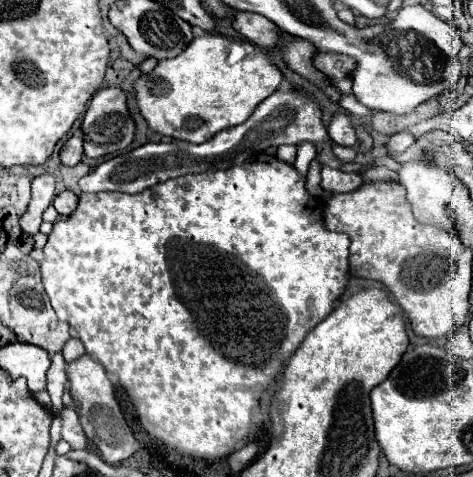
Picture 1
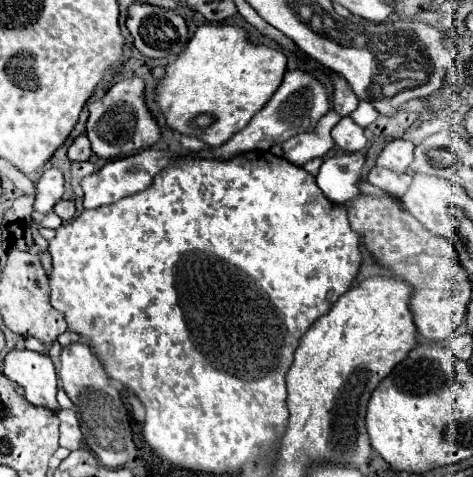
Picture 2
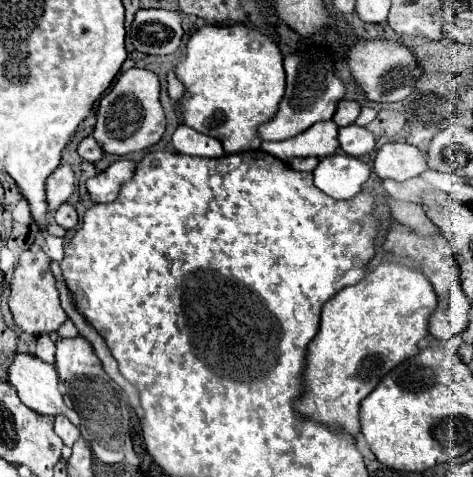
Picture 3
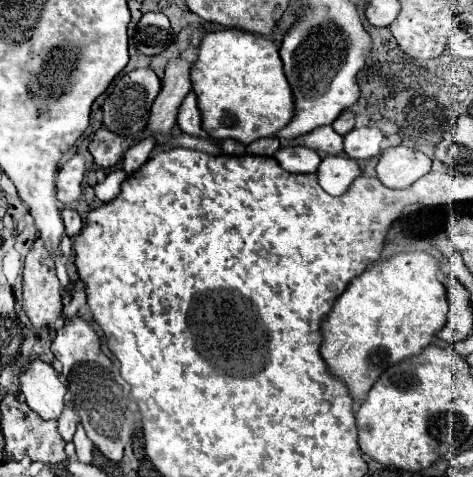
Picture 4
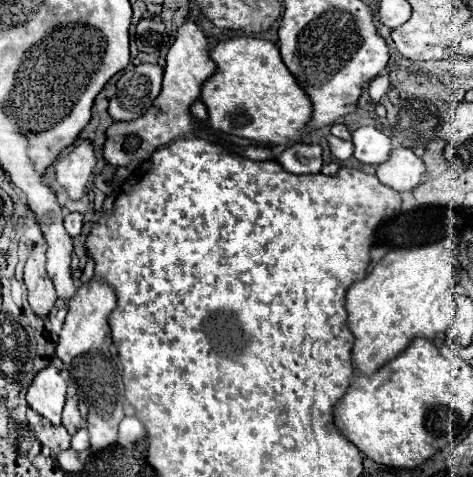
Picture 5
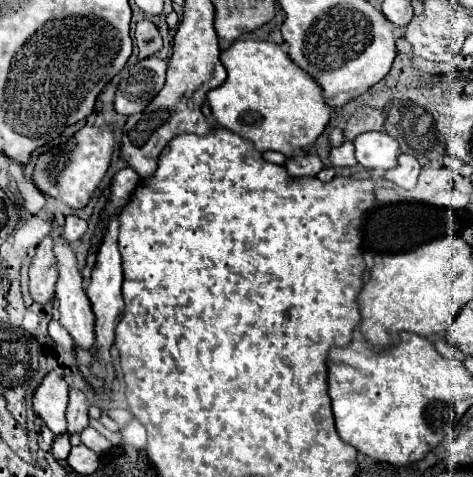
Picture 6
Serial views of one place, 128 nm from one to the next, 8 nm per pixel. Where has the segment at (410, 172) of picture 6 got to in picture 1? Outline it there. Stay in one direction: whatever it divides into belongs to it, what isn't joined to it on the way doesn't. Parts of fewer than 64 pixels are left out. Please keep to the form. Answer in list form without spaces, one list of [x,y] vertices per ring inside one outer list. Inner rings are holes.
[[[396,132],[396,134],[392,134],[392,136],[388,138],[386,148],[392,150],[392,152],[404,152],[406,148],[410,148],[410,146],[414,144],[414,140],[416,140],[416,138],[414,138],[410,132]]]

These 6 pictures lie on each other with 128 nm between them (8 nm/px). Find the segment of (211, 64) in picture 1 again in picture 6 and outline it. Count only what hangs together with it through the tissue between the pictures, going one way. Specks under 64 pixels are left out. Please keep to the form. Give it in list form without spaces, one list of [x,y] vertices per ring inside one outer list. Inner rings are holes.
[[[236,40],[220,54],[228,78],[206,94],[218,126],[246,136],[258,152],[276,150],[292,156],[294,148],[310,148],[324,132],[332,110],[324,104],[320,86],[304,74],[274,42]]]

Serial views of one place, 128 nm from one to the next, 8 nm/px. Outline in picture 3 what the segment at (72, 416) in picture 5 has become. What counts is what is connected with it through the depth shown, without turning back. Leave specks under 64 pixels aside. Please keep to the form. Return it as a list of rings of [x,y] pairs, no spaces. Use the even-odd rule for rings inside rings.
[[[56,416],[54,430],[64,440],[66,446],[74,446],[74,442],[80,438],[80,430],[66,416]]]

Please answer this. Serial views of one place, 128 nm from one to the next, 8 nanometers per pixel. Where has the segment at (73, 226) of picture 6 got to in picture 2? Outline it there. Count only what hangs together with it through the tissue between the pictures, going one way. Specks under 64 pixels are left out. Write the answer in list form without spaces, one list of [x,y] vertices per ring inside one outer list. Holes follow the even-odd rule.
[[[60,200],[60,202],[54,206],[54,212],[56,212],[64,222],[72,220],[74,214],[76,214],[76,210],[74,210],[74,200]]]

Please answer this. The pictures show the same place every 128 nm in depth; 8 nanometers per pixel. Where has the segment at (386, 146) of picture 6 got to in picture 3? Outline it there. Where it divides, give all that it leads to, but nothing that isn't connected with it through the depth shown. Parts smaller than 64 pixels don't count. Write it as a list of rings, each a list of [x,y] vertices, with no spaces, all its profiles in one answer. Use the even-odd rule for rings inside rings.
[[[350,124],[350,126],[342,126],[338,130],[338,142],[340,148],[350,154],[350,156],[364,156],[370,154],[374,150],[374,134],[362,126]]]

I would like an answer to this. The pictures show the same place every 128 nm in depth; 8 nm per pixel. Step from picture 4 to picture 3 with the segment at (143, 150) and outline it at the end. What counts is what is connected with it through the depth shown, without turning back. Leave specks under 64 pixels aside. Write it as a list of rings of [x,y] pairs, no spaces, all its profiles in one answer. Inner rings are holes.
[[[130,68],[118,78],[114,88],[100,100],[96,114],[96,126],[92,136],[100,144],[102,152],[126,156],[130,152],[146,150],[162,140],[162,134],[166,130],[166,118],[158,100],[158,92],[160,82],[154,72]]]

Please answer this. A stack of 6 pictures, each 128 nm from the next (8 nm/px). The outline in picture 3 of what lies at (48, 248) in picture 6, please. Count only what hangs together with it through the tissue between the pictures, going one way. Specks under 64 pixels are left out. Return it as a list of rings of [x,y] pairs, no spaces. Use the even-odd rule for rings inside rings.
[[[30,248],[20,254],[20,260],[10,278],[10,296],[8,308],[12,312],[14,324],[28,334],[50,334],[56,332],[66,322],[66,312],[60,306],[58,290],[54,286],[54,276],[50,270],[50,258],[40,248]]]

